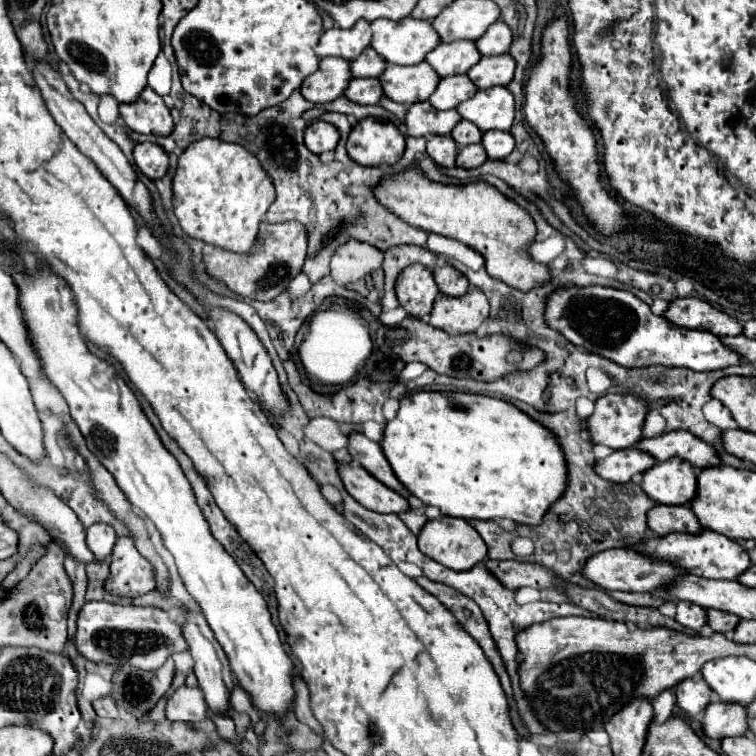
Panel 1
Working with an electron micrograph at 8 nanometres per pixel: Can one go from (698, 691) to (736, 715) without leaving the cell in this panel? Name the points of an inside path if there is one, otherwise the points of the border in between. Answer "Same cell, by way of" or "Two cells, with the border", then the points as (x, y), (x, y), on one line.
Two cells, with the border (700, 717), (702, 716), (703, 711), (708, 707), (708, 704), (711, 702), (711, 697), (714, 696)

